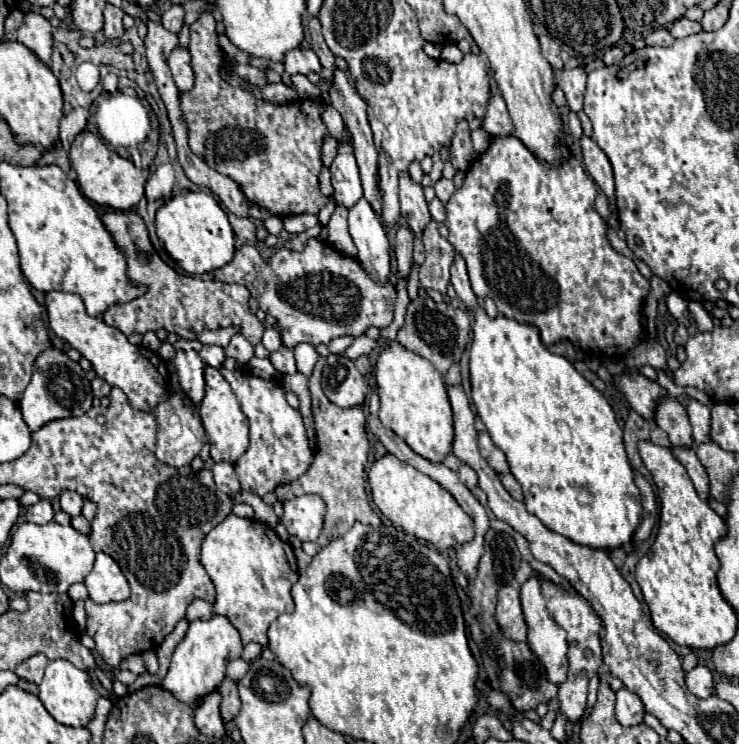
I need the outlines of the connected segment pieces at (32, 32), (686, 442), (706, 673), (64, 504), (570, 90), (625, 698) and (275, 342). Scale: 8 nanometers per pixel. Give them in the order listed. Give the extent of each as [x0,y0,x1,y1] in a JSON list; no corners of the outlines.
[[17,13,53,65],[655,397,691,447],[685,665,713,699],[59,491,83,515],[557,67,587,111],[615,689,645,727],[263,327,283,351]]

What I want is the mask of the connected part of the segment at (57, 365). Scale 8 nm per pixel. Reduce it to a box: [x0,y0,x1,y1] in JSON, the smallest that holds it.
[19,347,93,431]

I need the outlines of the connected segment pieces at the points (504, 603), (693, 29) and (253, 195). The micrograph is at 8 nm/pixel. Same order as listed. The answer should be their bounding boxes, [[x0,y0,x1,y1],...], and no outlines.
[[495,585,527,641],[671,17,703,39],[181,13,329,219]]

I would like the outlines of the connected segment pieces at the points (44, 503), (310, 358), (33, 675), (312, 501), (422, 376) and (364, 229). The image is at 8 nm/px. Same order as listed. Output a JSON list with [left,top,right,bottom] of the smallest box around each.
[[25,499,53,525],[295,343,319,377],[15,655,49,685],[283,495,325,541],[375,343,453,463],[349,197,391,283]]

